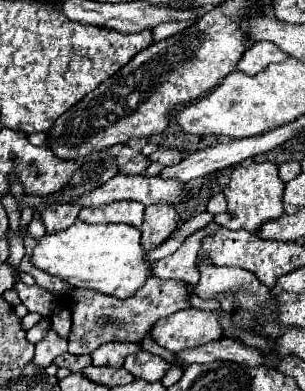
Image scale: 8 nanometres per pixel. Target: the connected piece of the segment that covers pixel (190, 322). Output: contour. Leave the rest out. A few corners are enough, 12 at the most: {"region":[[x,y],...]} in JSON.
{"region":[[190,307],[152,325],[172,353],[220,339],[216,313]]}

